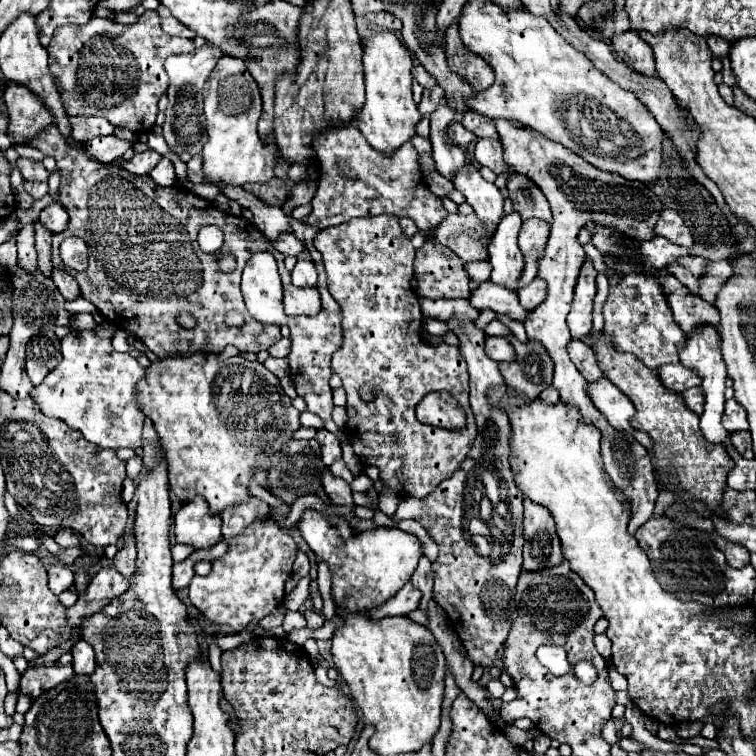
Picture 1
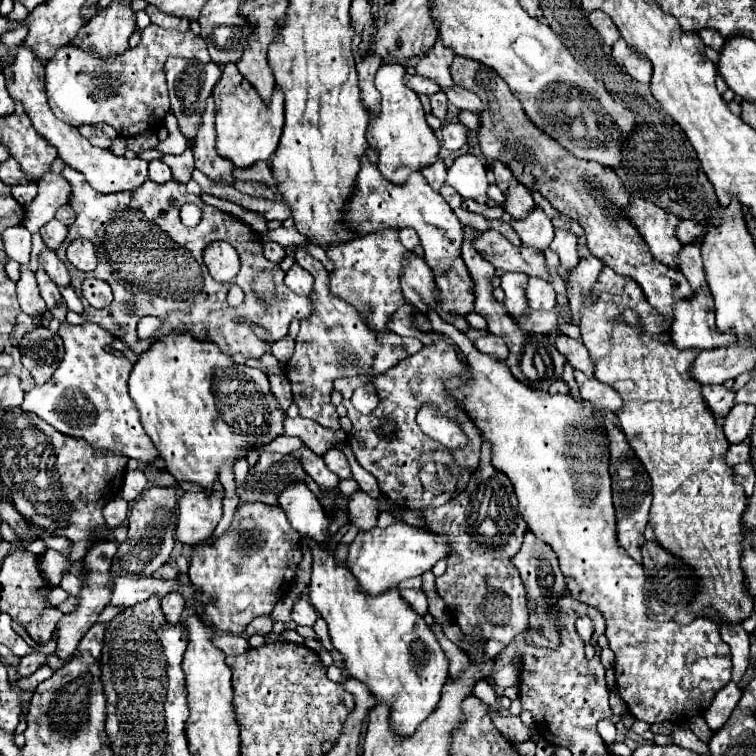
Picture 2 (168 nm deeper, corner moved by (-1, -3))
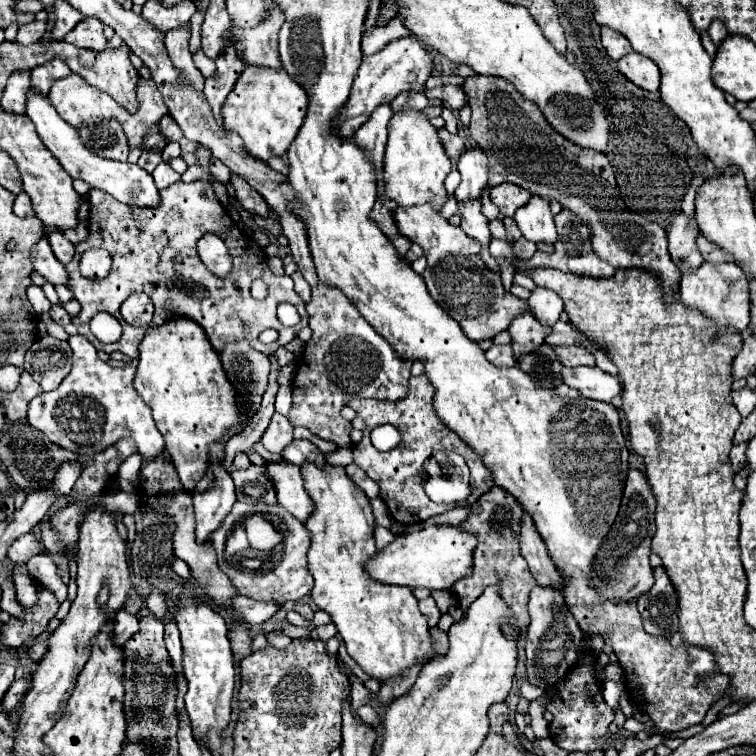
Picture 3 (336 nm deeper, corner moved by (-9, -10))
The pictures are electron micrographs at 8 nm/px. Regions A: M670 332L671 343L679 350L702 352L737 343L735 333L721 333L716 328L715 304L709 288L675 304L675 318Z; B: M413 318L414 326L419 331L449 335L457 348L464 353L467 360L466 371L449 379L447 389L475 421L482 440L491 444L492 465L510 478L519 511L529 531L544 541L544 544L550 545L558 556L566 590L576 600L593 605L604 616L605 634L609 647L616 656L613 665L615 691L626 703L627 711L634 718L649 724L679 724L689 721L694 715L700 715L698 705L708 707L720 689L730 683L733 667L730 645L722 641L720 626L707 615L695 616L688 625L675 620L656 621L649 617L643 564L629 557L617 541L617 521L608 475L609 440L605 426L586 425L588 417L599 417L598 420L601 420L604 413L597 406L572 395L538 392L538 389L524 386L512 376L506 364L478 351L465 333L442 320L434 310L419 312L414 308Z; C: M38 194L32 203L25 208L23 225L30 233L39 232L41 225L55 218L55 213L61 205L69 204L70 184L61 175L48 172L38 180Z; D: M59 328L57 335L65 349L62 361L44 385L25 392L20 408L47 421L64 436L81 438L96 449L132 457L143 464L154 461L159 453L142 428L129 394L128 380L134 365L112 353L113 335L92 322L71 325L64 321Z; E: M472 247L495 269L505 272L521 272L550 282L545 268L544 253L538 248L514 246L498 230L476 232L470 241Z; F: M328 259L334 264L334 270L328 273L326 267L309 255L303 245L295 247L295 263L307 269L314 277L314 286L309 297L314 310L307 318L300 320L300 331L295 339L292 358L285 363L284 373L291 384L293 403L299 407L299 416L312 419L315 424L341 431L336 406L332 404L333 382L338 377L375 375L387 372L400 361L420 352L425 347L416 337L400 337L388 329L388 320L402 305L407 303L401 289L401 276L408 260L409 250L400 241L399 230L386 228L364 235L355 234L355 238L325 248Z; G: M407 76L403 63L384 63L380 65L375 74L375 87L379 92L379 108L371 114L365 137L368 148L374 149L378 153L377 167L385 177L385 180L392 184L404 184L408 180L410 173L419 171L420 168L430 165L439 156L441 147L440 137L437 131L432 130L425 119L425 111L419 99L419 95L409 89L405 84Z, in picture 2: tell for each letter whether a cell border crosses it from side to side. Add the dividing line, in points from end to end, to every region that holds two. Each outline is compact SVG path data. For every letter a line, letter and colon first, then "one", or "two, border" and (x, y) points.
A: one
B: one
C: one
D: one
E: one
F: two, border (329, 273), (328, 289), (332, 294), (347, 302), (373, 330), (390, 332)
G: one

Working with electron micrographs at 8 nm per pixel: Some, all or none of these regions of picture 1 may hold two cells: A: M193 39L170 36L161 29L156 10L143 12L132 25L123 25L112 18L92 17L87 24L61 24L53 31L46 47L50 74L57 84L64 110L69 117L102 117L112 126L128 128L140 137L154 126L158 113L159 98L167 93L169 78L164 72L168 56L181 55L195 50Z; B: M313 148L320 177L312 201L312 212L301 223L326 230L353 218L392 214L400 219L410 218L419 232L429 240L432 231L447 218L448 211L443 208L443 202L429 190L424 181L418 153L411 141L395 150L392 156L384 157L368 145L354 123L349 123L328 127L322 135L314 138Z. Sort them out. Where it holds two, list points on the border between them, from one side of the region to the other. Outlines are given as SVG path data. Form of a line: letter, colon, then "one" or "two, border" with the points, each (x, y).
A: one
B: one

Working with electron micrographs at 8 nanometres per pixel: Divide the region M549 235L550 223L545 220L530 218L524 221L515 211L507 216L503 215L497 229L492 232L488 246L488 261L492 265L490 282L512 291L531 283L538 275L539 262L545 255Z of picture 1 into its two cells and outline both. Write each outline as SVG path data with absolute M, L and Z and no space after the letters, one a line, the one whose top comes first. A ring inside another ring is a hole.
M517 212L503 215L492 232L489 243L489 263L492 265L490 282L507 290L517 291L524 270L524 257L518 245L518 235L524 220Z
M530 218L523 221L518 235L518 245L524 257L524 270L519 279L518 289L531 283L538 275L540 259L545 255L545 247L550 235L550 223Z

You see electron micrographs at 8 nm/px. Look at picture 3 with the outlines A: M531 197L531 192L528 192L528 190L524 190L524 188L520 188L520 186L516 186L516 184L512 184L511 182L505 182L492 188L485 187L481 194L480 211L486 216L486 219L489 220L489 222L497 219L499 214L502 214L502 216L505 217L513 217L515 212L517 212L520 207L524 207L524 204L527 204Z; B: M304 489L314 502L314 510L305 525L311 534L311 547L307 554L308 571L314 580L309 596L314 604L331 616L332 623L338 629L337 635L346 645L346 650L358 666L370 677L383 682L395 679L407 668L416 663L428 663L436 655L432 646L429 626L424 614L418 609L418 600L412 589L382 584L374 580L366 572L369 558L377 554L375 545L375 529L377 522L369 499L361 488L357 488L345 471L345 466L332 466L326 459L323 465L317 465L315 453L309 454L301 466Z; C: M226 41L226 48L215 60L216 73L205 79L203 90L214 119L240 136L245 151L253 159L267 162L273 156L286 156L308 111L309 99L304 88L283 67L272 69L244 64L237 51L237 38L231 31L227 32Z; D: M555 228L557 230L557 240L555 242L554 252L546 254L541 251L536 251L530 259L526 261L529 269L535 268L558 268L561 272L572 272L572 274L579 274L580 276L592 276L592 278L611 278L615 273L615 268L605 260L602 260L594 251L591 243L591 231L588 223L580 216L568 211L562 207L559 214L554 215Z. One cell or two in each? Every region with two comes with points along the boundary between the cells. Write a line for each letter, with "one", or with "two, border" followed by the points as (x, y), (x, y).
A: two, border (492, 188), (488, 196), (498, 208), (499, 213)
B: one
C: two, border (246, 65), (221, 104), (220, 114), (223, 124)
D: one

